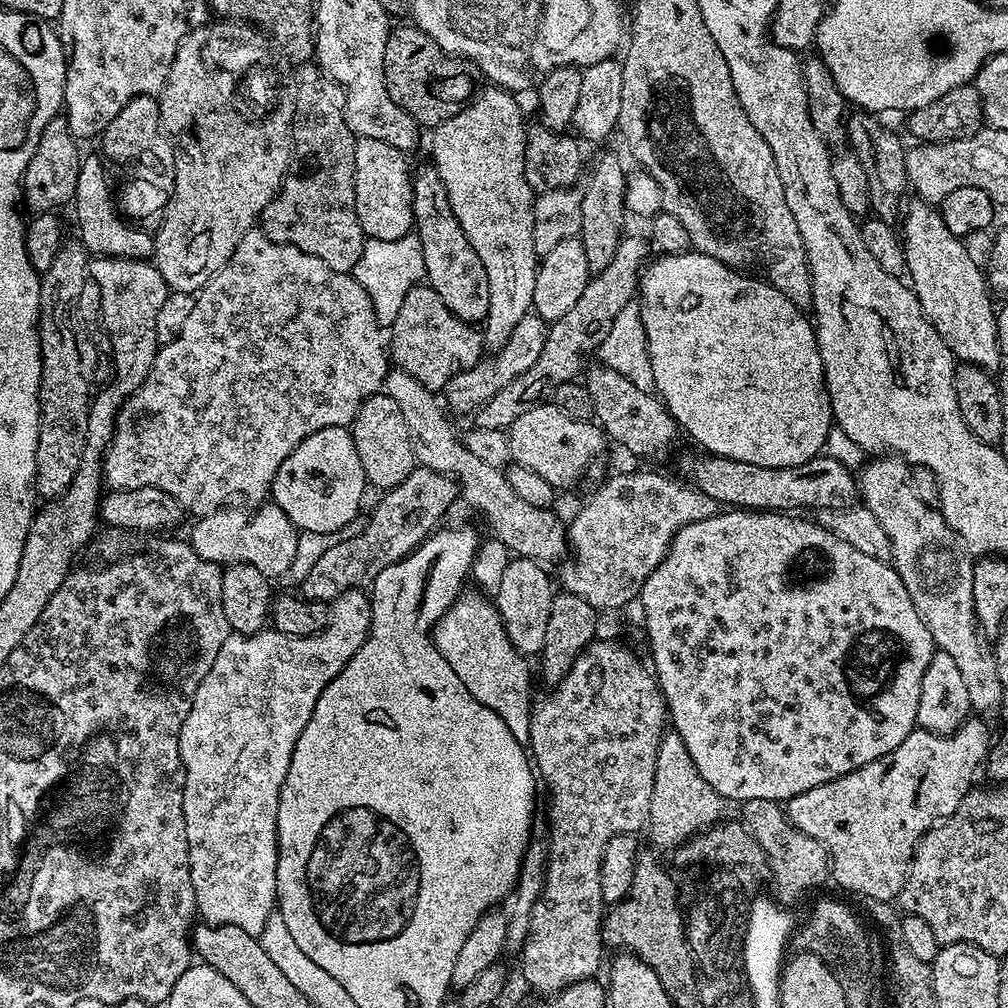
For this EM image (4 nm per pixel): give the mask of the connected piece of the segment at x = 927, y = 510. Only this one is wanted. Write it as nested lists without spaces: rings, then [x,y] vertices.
[[[892,454],[869,459],[858,476],[858,494],[862,499],[863,507],[870,509],[874,518],[878,518],[878,522],[882,522],[882,530],[886,530],[892,543],[891,563],[894,565],[896,573],[902,578],[902,586],[906,586],[906,592],[910,594],[920,617],[926,622],[937,649],[950,654],[950,658],[954,658],[958,670],[962,670],[962,679],[973,709],[980,714],[998,711],[1004,704],[1006,691],[1002,686],[1001,679],[998,678],[993,649],[990,647],[989,641],[982,635],[979,624],[976,623],[974,570],[972,569],[974,560],[968,549],[958,538],[958,534],[954,530],[950,530],[950,526],[944,520],[944,515],[939,510],[928,506],[926,502],[922,502],[912,487],[910,468],[903,459]]]

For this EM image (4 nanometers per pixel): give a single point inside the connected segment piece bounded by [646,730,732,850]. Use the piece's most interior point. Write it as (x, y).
(683, 804)

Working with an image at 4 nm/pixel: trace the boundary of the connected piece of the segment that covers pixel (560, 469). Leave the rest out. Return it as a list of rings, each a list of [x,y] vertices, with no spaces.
[[[553,402],[533,404],[526,414],[518,414],[506,431],[513,461],[542,474],[557,490],[574,487],[606,443],[604,432],[595,423],[576,420]]]

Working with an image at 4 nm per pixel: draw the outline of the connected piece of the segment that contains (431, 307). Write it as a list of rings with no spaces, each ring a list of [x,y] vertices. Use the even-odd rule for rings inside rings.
[[[417,286],[406,294],[402,310],[398,310],[398,318],[394,318],[390,329],[390,356],[395,367],[440,394],[460,369],[472,368],[485,352],[483,331],[454,315],[433,288]]]

